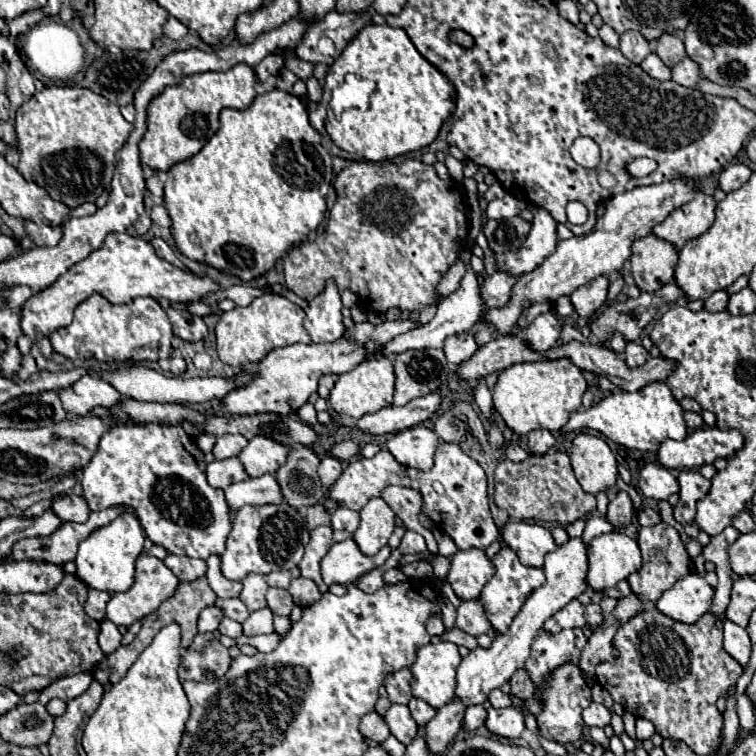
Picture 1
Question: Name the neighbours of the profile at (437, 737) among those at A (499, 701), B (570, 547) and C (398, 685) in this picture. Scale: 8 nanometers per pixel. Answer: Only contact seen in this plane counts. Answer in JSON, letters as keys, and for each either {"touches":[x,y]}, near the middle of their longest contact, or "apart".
{"A":"apart","B":{"touches":[460,703]},"C":"apart"}

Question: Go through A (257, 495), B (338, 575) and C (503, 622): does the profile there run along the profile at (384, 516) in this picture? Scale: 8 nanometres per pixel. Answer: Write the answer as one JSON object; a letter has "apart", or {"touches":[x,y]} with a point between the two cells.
{"A":"apart","B":{"touches":[362,552]},"C":"apart"}

